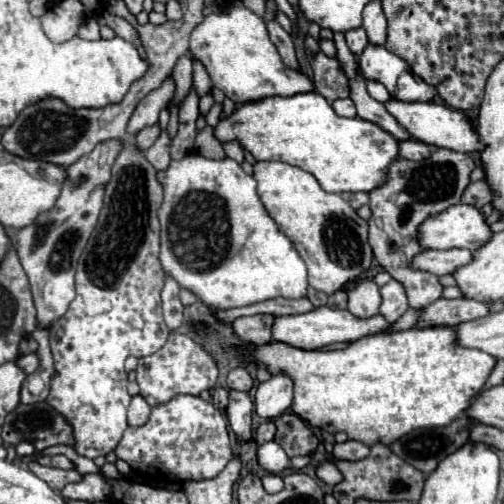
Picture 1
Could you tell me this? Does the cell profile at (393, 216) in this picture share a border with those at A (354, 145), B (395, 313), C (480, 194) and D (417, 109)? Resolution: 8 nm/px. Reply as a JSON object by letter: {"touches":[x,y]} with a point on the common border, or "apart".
{"A":{"touches":[385,175]},"B":{"touches":[404,290]},"C":{"touches":[462,192]},"D":{"touches":[452,149]}}

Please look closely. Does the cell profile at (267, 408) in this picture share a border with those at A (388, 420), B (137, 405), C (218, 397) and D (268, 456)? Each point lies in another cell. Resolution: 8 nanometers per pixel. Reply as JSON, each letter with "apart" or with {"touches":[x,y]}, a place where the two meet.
{"A":{"touches":[292,381]},"B":"apart","C":"apart","D":"apart"}

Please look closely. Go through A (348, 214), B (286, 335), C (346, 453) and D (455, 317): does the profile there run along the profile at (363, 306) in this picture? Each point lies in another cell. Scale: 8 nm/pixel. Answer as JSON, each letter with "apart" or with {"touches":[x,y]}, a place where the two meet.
{"A":{"touches":[352,283]},"B":{"touches":[359,316]},"C":"apart","D":"apart"}

